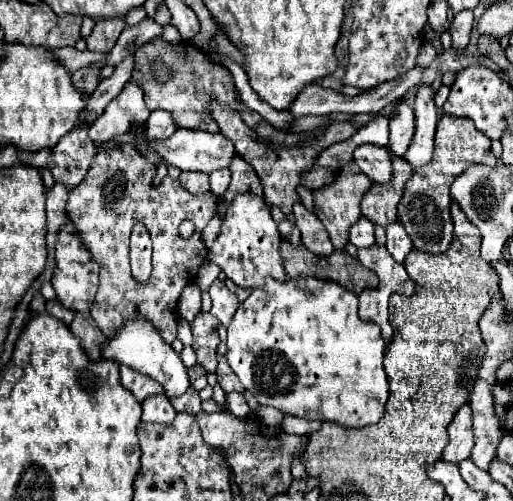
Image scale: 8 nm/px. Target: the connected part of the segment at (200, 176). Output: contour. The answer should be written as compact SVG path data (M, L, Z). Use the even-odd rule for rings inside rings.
M181 172L179 182L183 184L185 190L191 194L203 194L209 192L209 176L203 172Z

